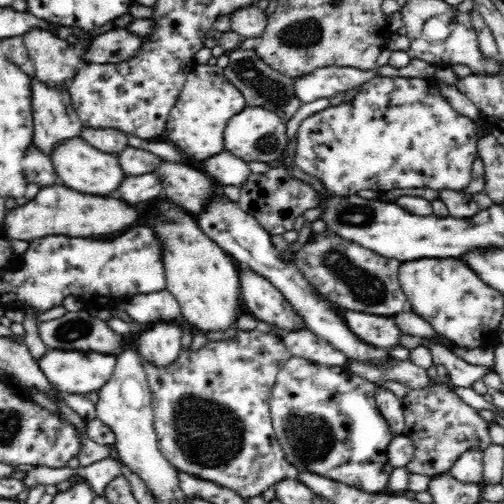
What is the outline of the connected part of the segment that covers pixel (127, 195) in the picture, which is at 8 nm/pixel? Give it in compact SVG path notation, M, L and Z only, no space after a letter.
M156 173L140 176L128 175L114 195L130 205L135 205L156 199L162 194L162 190L164 190L162 177L158 177Z

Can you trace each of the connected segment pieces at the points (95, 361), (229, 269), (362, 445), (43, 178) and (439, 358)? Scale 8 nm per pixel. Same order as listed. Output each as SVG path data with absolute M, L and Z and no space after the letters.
M48 350L47 354L40 360L42 372L46 375L49 383L63 393L88 394L98 391L112 378L115 370L115 354L102 352L84 351L60 351Z
M167 198L159 200L156 203L155 208L157 214L156 217L160 217L163 220L163 222L154 229L154 231L156 231L156 233L160 235L160 239L164 241L164 271L166 271L166 281L168 281L168 284L166 284L166 289L168 289L168 291L170 291L178 301L186 324L190 326L191 329L194 329L196 332L200 333L228 332L230 328L235 328L238 318L240 317L240 308L242 308L242 304L240 304L241 288L239 283L238 263L235 262L226 251L222 250L222 248L220 248L209 236L206 236L202 232L202 229L198 227L198 220L196 220L194 216L188 214L188 212L185 212L177 205L174 205L174 203L170 203L170 200L167 200Z
M292 356L277 374L274 388L271 390L270 414L276 440L280 441L280 446L284 449L284 454L288 457L288 461L292 463L295 470L308 469L308 471L312 471L320 476L336 480L351 487L362 489L369 493L384 493L389 491L387 487L388 482L390 482L390 474L392 474L392 471L395 468L394 465L390 463L390 457L388 457L388 446L390 446L390 443L396 434L392 432L390 425L388 425L388 421L386 421L384 415L382 415L378 408L377 402L375 401L375 385L370 379L366 379L363 376L350 371L346 365L320 364L307 360L306 358Z
M34 144L25 155L22 164L26 169L28 181L38 184L40 189L63 184L52 161L38 151Z
M426 346L432 351L433 362L443 364L451 376L452 386L470 387L476 381L484 378L486 374L494 372L492 367L470 364L459 358L446 346Z

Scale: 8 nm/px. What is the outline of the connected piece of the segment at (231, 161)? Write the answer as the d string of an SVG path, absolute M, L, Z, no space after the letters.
M222 152L204 161L203 172L206 172L220 186L242 186L252 174L248 163L236 157L232 152Z

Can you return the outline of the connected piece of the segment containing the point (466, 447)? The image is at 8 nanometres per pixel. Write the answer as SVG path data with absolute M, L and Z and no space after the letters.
M442 383L436 386L413 390L402 402L404 405L405 429L403 434L414 441L414 460L408 462L407 470L422 476L442 476L464 452L479 450L484 453L493 445L488 422L462 401L456 393Z

